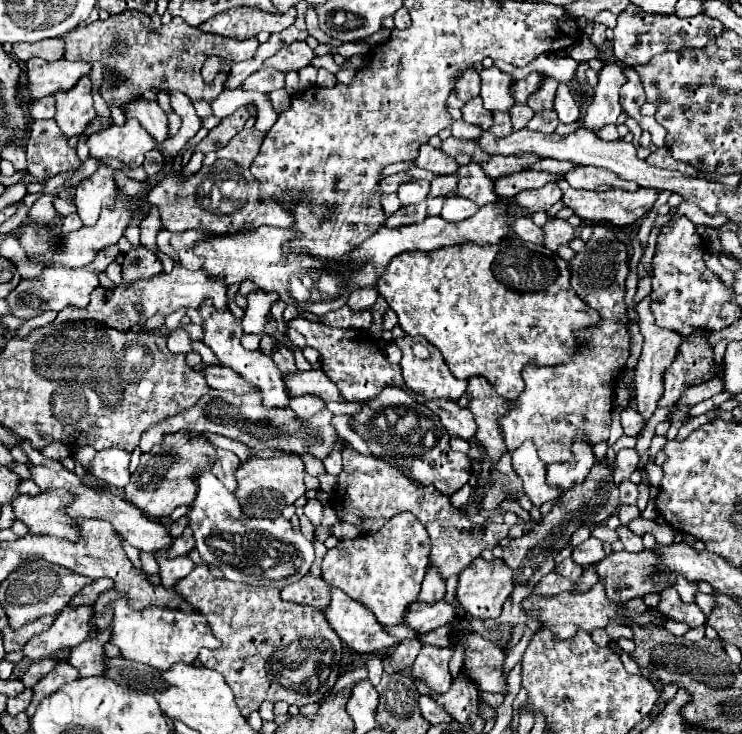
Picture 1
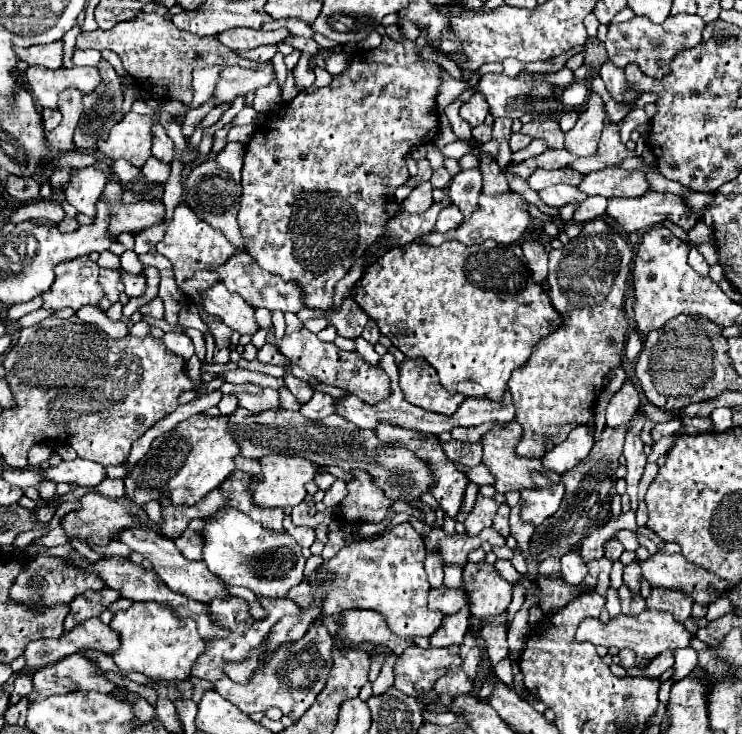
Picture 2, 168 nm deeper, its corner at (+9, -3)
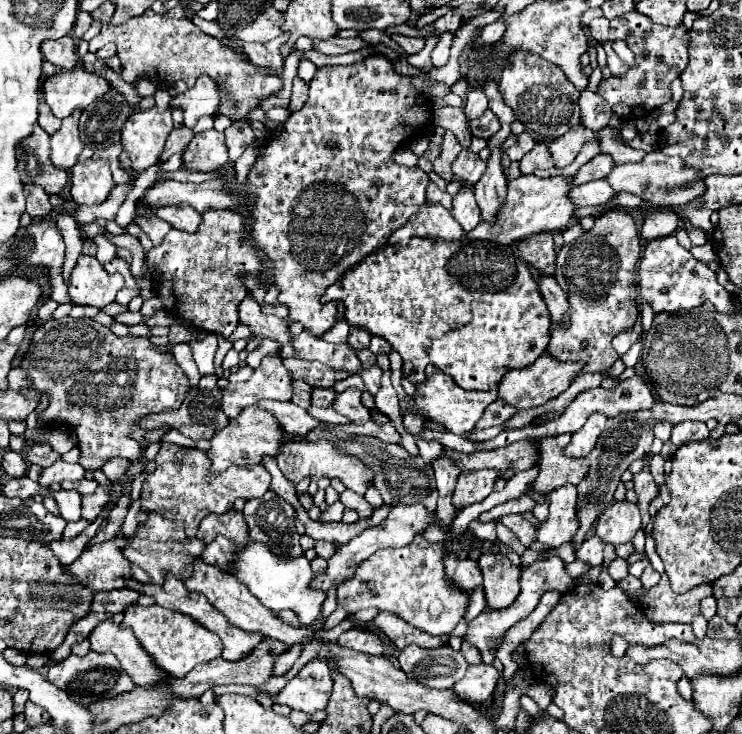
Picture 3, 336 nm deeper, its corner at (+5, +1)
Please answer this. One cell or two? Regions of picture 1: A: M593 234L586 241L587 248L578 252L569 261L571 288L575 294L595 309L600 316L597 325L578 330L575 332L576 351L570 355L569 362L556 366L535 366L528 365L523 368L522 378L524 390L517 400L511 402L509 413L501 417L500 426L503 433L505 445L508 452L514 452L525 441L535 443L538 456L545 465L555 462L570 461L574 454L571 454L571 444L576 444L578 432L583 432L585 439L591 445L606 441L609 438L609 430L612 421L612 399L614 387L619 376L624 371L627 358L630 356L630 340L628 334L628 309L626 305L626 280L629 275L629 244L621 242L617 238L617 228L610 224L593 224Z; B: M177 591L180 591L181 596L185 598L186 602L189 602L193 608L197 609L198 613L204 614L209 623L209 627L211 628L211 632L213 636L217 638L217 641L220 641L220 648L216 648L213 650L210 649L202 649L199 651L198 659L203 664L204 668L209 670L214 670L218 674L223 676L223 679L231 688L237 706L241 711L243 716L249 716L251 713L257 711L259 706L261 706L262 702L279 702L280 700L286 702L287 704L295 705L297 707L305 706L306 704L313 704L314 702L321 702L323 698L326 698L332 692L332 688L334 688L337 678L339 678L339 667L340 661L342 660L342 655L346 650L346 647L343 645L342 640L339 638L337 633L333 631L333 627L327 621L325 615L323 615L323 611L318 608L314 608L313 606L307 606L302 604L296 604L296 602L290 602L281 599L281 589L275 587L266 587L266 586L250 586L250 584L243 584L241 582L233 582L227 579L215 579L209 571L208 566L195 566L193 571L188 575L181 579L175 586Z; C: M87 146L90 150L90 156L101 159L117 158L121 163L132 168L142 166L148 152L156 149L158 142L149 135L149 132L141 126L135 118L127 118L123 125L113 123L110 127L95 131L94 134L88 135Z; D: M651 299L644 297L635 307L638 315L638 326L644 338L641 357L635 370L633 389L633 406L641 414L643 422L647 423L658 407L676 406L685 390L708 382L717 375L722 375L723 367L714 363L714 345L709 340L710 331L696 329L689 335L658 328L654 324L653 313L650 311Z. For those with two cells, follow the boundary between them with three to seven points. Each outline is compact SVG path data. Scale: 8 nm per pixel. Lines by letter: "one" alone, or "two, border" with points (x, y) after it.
A: one
B: one
C: one
D: two, border (681, 335), (672, 362), (661, 376), (663, 391), (658, 399), (658, 406)

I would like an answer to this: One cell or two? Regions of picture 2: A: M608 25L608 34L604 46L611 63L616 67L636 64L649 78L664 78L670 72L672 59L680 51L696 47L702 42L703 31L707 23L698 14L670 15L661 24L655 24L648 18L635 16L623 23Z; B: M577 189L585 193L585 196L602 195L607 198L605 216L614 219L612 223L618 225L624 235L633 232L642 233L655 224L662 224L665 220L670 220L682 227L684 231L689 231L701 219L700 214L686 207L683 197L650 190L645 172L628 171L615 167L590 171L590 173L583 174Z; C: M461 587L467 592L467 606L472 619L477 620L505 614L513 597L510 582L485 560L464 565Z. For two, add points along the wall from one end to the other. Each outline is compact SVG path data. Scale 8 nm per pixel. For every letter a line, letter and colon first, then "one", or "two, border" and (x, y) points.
A: one
B: two, border (649, 190), (635, 197), (612, 196), (607, 198)
C: one

